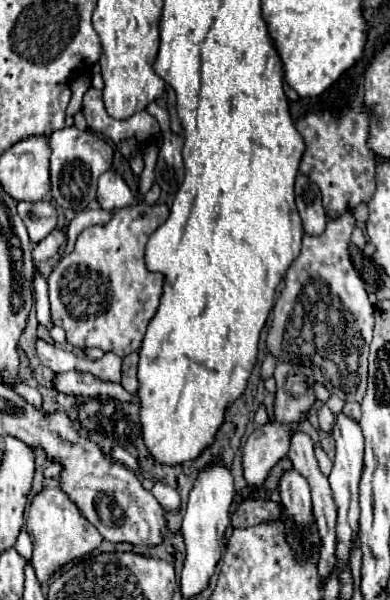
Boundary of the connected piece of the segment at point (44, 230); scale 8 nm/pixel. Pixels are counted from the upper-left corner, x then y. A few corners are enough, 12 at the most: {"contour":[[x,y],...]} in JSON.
{"contour":[[49,201],[17,203],[33,243],[57,225]]}

